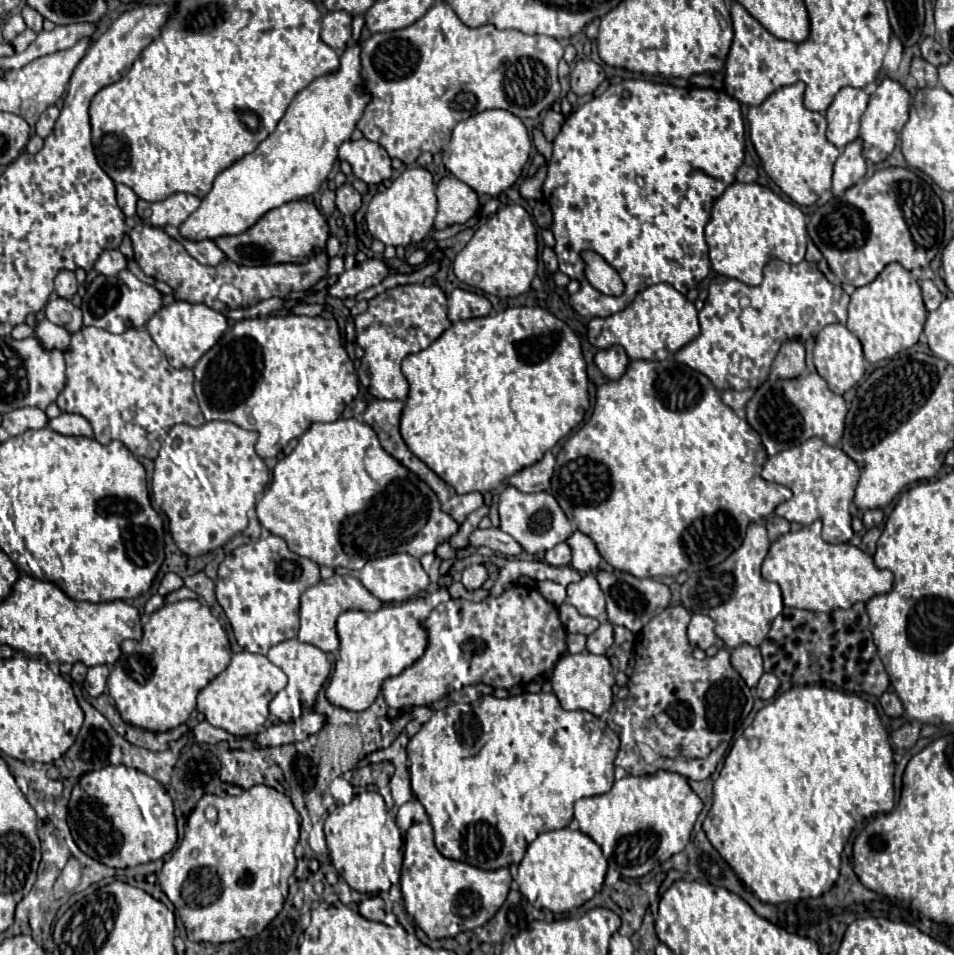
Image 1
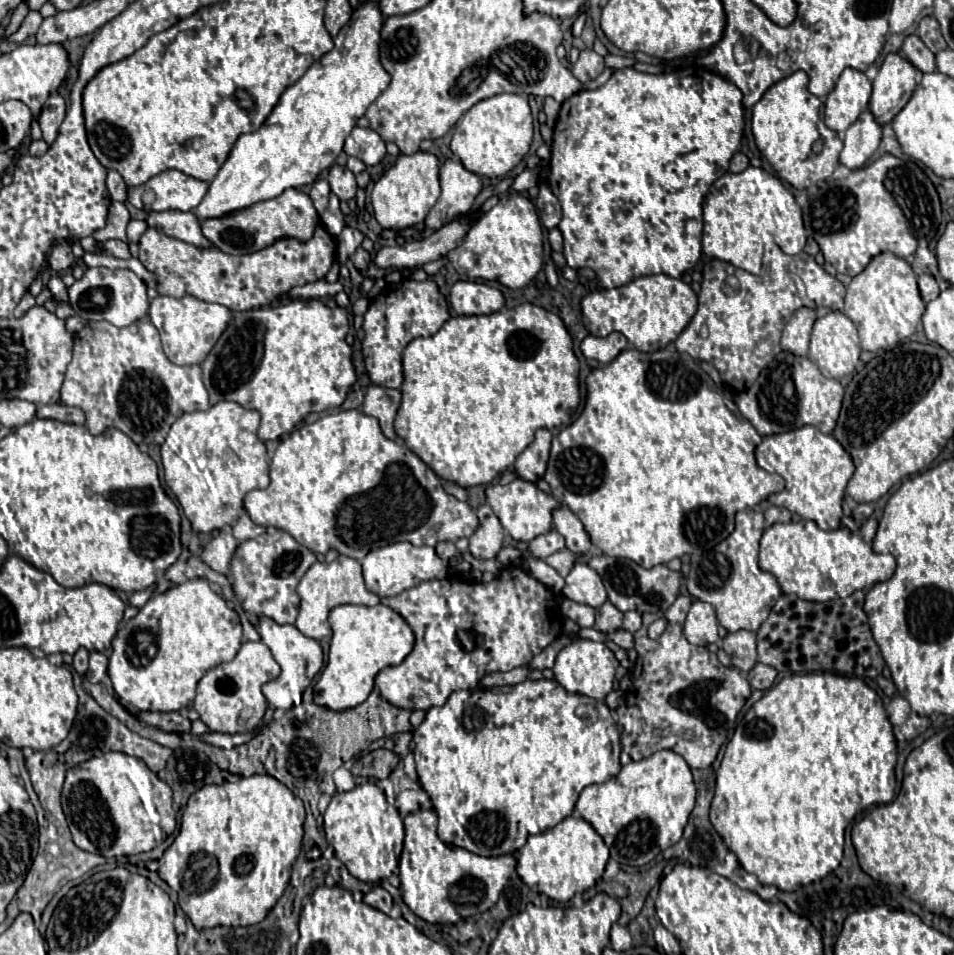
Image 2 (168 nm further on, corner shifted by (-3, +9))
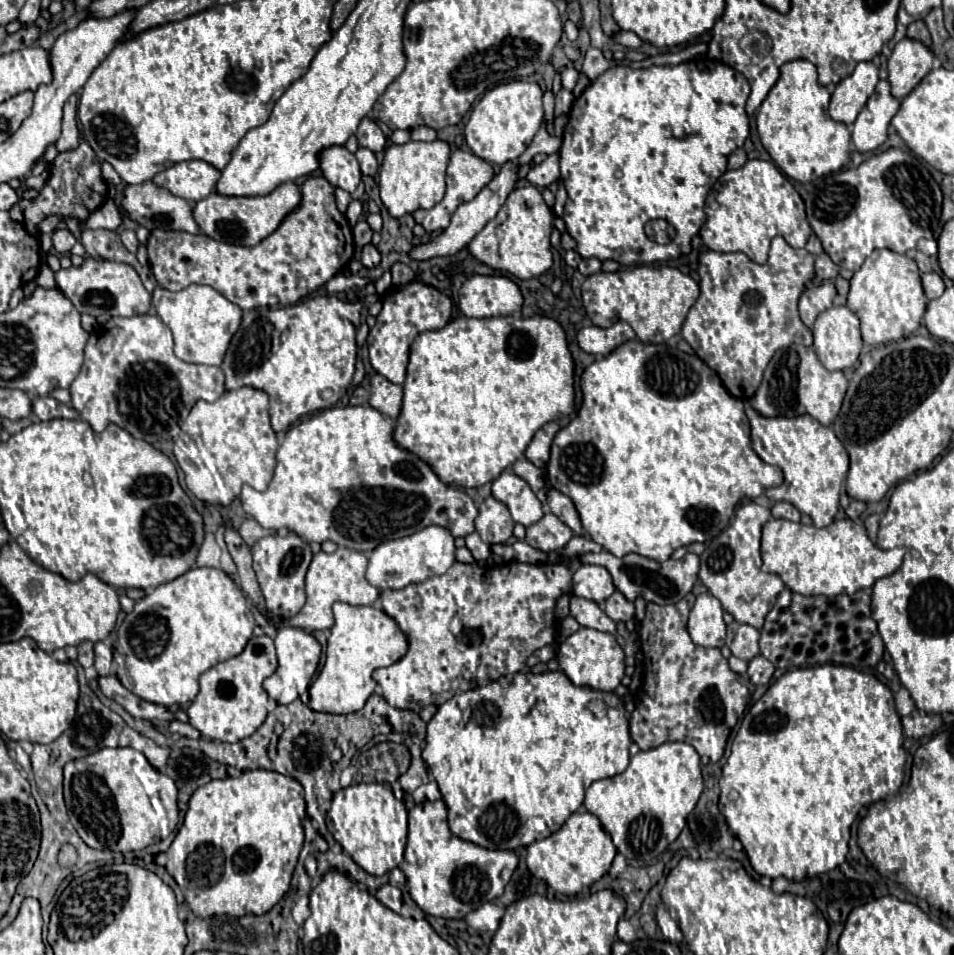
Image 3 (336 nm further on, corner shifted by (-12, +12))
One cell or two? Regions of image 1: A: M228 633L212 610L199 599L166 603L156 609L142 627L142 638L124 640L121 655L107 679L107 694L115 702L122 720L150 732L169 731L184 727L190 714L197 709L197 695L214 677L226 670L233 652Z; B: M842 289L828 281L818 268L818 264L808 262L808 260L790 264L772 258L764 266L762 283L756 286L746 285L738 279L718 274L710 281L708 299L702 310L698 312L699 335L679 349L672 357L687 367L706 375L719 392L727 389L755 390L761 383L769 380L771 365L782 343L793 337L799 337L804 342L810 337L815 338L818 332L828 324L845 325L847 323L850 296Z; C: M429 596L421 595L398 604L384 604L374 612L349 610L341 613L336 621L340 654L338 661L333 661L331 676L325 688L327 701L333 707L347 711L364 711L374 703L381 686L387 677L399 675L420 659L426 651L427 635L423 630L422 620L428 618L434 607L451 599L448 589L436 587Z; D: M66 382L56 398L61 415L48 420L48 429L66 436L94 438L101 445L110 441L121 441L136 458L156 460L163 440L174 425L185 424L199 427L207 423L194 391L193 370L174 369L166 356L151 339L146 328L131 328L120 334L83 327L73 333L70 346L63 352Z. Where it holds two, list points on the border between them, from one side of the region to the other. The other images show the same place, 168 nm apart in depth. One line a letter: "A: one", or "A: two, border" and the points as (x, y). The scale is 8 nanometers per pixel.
A: one
B: one
C: one
D: two, border (62, 412), (81, 414), (90, 425), (93, 437)

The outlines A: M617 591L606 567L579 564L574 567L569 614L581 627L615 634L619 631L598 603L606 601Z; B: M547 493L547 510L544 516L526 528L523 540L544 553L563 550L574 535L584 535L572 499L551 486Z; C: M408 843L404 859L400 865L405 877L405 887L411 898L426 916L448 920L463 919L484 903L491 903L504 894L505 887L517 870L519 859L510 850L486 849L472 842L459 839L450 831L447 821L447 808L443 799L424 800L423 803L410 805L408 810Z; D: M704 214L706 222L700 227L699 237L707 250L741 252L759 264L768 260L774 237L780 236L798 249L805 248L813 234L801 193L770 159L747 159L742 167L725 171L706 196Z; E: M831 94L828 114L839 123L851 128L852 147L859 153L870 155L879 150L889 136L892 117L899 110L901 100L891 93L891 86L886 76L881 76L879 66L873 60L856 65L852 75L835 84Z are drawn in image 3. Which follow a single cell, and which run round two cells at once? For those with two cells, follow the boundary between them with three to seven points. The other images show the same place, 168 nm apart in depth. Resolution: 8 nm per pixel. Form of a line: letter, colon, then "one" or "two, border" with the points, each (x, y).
A: two, border (571, 594), (593, 600), (597, 604)
B: two, border (547, 510), (555, 514), (575, 534)
C: one
D: one
E: two, border (881, 76), (877, 80), (873, 93), (859, 111), (851, 126)

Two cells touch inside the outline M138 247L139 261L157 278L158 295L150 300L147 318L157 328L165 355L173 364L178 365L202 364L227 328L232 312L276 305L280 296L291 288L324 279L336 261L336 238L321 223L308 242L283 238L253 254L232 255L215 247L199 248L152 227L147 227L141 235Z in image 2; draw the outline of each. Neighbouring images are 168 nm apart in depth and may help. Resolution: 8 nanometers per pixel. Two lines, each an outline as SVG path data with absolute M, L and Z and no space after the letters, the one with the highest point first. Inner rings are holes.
M321 223L308 242L283 238L253 254L232 255L215 247L199 248L152 227L147 227L141 235L138 247L139 261L157 278L158 295L195 296L221 304L232 312L276 305L280 296L291 288L324 279L336 261L336 238Z
M157 295L150 300L147 315L153 326L157 328L165 355L173 364L178 365L202 364L217 343L217 339L227 328L231 317L232 311L229 308L190 295L183 298Z

